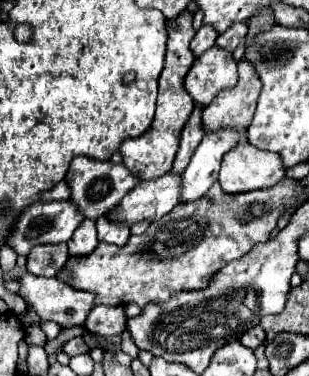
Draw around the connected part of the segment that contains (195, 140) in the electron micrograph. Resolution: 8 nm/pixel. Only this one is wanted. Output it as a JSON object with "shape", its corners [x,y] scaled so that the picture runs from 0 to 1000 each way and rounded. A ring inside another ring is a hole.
{"shape":[[[631,277],[625,298],[618,298],[618,314],[586,351],[586,383],[579,383],[579,404],[566,415],[566,431],[560,431],[560,457],[592,457],[605,447],[605,431],[618,426],[618,410],[631,404],[638,383],[650,378],[650,367],[663,356],[657,324],[650,324],[650,298],[657,298],[657,282]]]}

